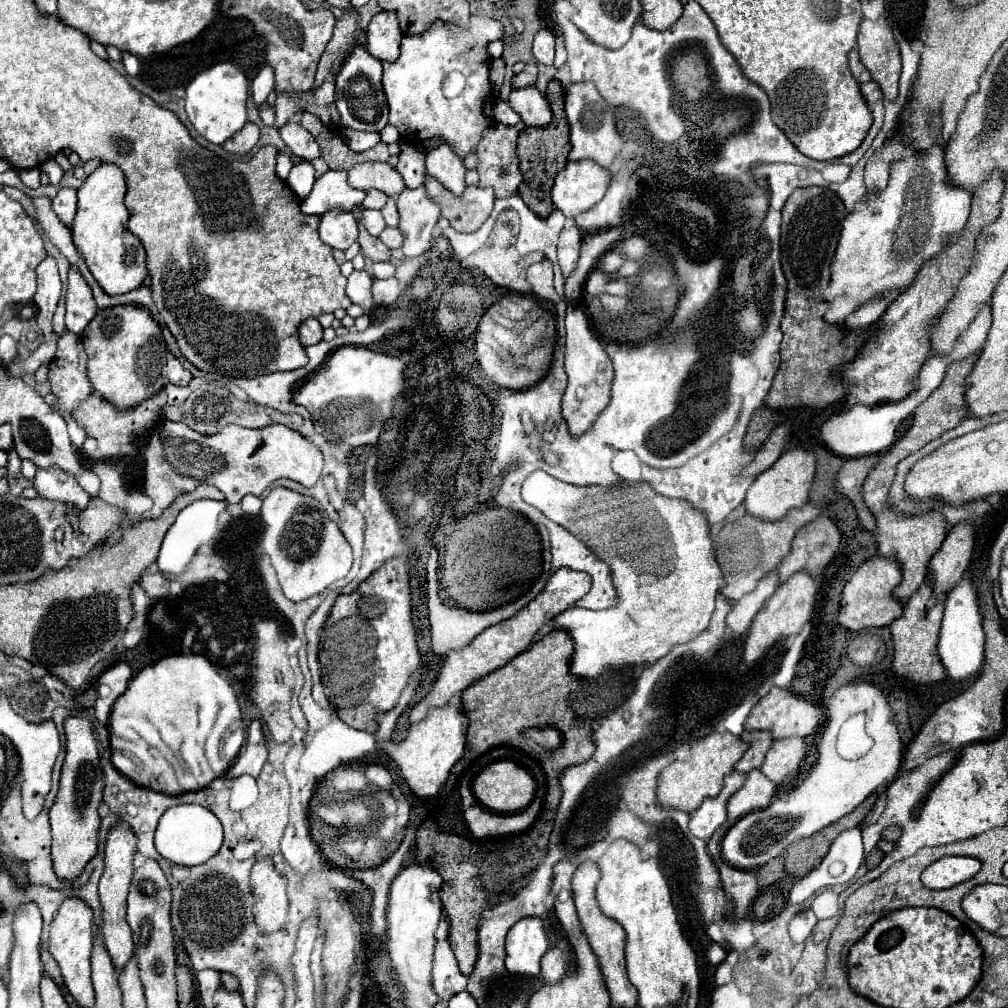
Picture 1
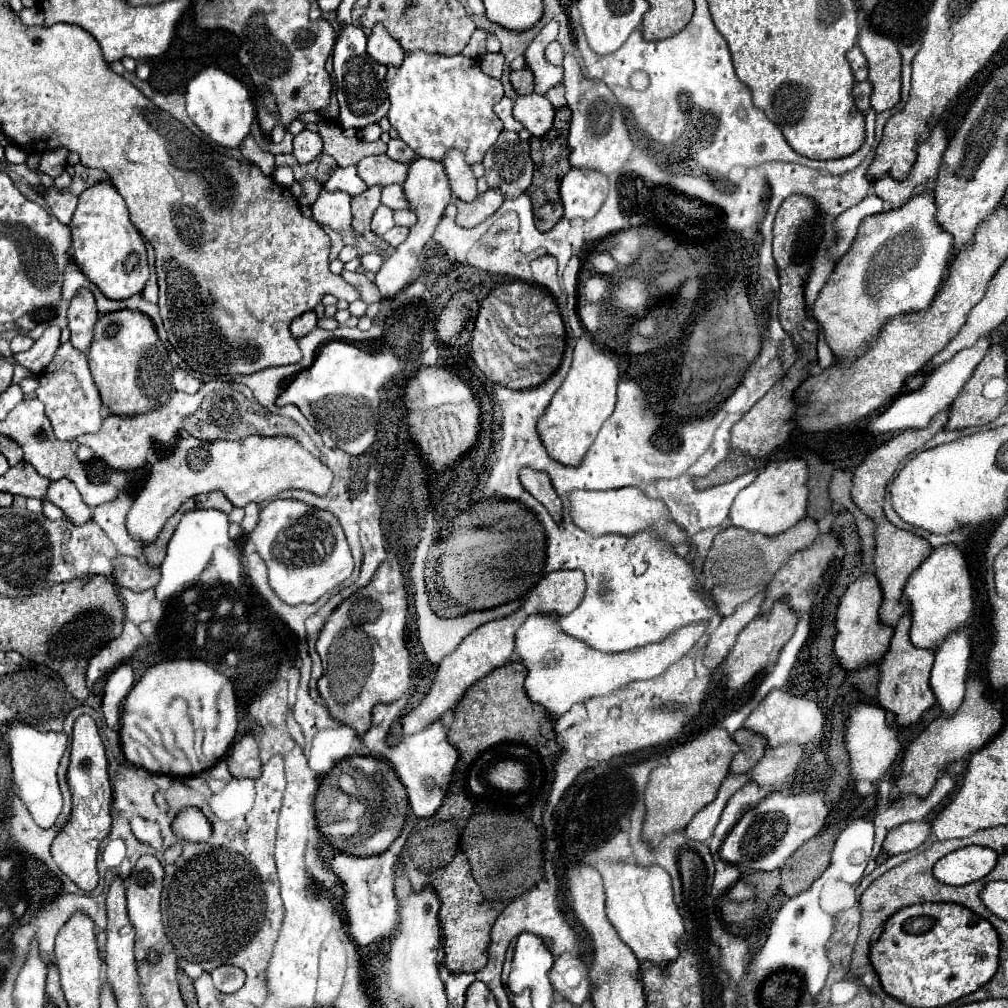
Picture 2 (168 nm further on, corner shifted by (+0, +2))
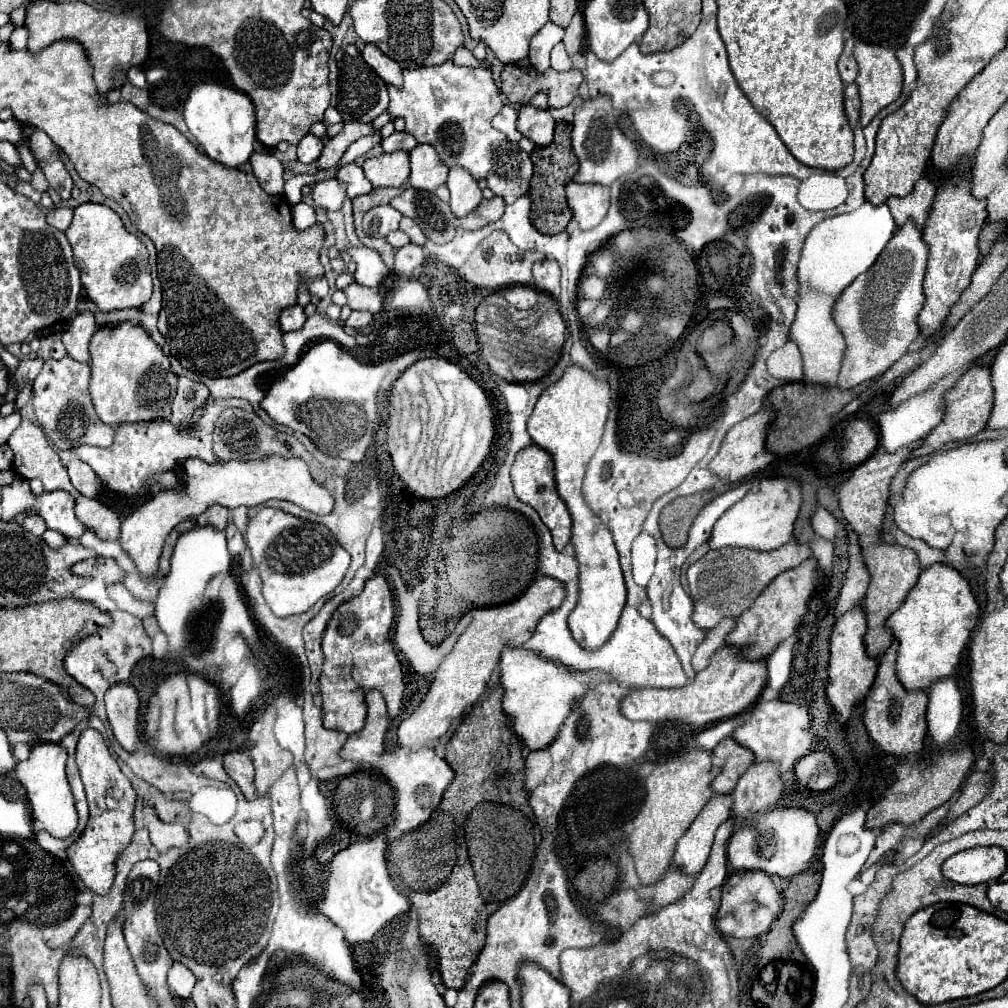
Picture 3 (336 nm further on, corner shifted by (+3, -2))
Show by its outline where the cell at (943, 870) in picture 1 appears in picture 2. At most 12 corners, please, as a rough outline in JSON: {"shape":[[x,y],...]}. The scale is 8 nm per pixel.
{"shape":[[969,845],[939,859],[933,875],[967,885],[989,875],[997,853]]}

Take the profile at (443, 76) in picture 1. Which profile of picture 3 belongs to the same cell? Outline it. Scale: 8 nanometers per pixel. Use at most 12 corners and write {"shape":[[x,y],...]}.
{"shape":[[404,69],[390,117],[448,167],[488,175],[506,135],[488,69]]}

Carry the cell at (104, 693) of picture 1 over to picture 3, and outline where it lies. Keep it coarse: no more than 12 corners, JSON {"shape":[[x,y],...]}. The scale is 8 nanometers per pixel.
{"shape":[[130,683],[104,701],[114,737],[126,751],[142,743],[140,701]]}

